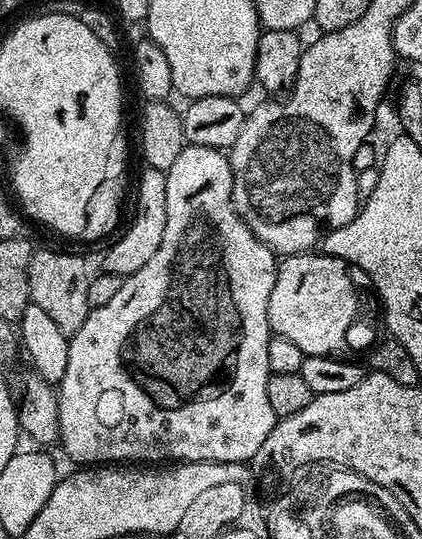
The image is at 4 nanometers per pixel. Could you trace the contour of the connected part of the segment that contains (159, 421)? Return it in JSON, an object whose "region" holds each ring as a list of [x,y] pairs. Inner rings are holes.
{"region":[[[184,145],[181,156],[173,160],[173,164],[165,171],[168,181],[165,184],[165,236],[161,236],[161,248],[153,252],[153,260],[145,264],[145,268],[137,268],[137,272],[126,275],[123,278],[121,288],[113,295],[113,300],[109,304],[101,304],[94,307],[88,313],[85,324],[76,334],[70,335],[69,338],[69,365],[65,368],[65,376],[57,384],[57,397],[59,400],[59,442],[63,450],[72,458],[75,464],[86,464],[88,467],[95,468],[100,464],[174,464],[177,462],[215,462],[215,463],[250,463],[254,459],[257,448],[265,444],[269,432],[273,432],[277,421],[273,407],[269,404],[269,395],[265,393],[265,384],[271,379],[271,369],[269,368],[269,340],[271,339],[271,325],[267,313],[269,312],[269,292],[273,292],[275,283],[275,272],[277,269],[277,255],[274,250],[269,249],[264,242],[257,240],[253,236],[250,228],[239,219],[239,213],[235,210],[235,205],[231,197],[233,196],[233,172],[231,171],[231,159],[222,150],[205,148],[204,146]]]}

